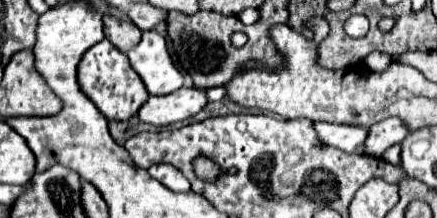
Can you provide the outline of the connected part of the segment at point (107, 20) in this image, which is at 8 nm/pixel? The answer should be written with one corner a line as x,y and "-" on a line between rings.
103,17
103,33
105,37
123,53
133,49
141,41
141,29
129,21
119,21
117,17

